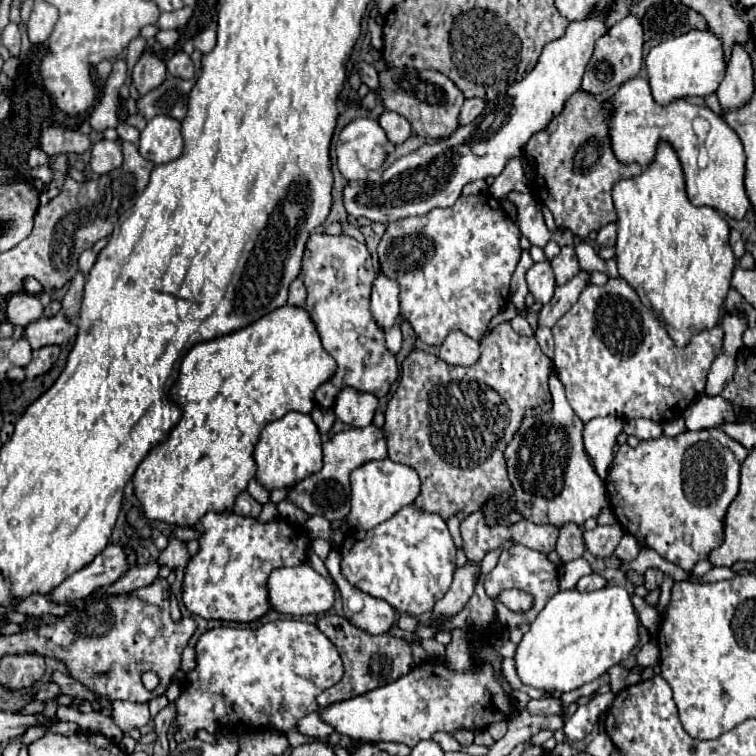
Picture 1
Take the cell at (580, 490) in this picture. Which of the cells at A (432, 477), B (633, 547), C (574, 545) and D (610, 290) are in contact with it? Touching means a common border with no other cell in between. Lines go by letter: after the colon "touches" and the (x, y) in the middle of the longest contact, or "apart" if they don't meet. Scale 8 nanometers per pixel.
A: touches (506, 461)
B: apart
C: touches (572, 522)
D: touches (567, 398)

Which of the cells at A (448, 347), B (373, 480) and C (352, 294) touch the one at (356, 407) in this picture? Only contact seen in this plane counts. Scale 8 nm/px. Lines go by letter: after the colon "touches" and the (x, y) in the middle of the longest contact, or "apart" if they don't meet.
A: apart
B: apart
C: touches (355, 389)

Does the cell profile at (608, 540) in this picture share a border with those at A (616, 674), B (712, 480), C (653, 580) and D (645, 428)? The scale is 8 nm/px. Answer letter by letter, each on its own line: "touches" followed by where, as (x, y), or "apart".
A: apart
B: touches (621, 527)
C: apart
D: apart

